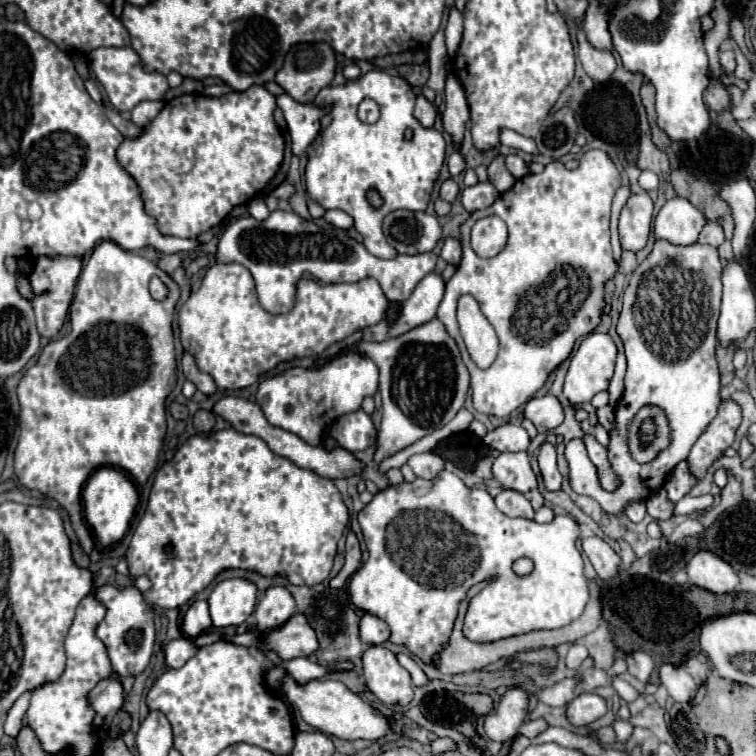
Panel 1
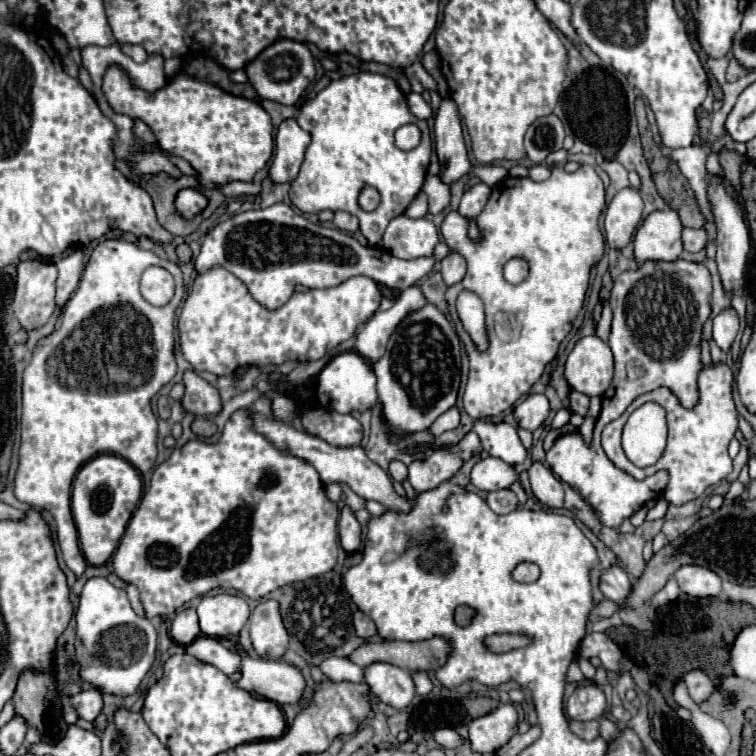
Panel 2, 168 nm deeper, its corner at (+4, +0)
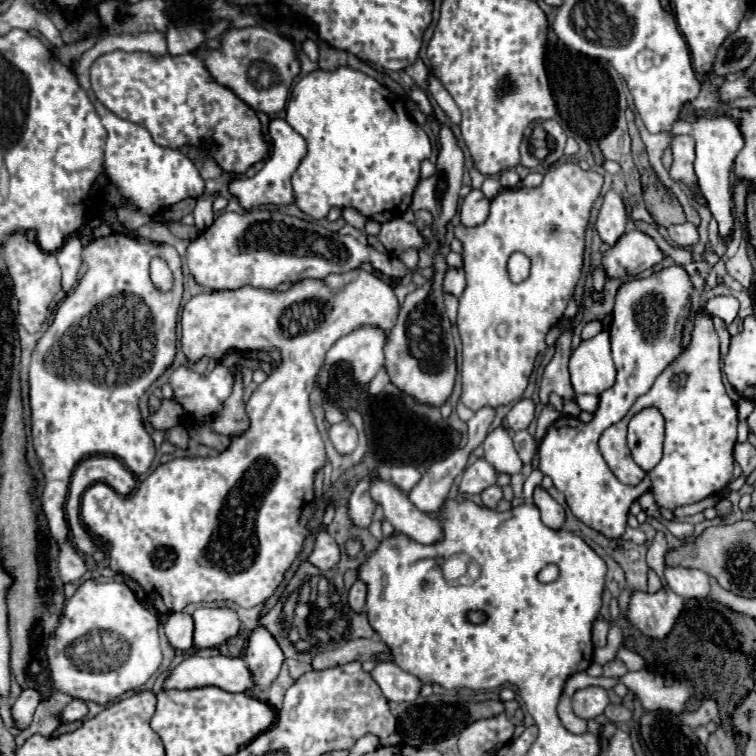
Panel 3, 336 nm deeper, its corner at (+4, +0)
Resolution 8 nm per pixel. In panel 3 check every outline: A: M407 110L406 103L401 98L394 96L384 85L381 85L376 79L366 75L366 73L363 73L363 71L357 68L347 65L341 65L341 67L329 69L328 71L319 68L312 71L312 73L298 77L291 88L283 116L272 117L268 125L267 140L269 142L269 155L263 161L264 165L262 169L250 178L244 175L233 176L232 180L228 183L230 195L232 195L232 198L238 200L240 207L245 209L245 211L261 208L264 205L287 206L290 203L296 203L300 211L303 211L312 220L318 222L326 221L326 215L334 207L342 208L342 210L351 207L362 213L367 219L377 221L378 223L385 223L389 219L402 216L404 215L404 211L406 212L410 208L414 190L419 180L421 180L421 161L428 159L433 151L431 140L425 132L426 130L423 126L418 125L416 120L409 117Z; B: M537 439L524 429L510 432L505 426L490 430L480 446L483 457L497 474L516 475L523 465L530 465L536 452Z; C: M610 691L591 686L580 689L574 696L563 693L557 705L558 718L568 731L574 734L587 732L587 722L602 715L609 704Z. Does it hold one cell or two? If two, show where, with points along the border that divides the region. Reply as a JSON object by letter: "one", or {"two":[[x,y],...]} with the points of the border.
{"A":{"two":[[283,116],[306,143],[306,152],[290,178],[295,202]]},"B":{"two":[[513,432],[512,442],[523,464]]},"C":{"two":[[571,696],[572,709],[578,716],[587,721]]}}

